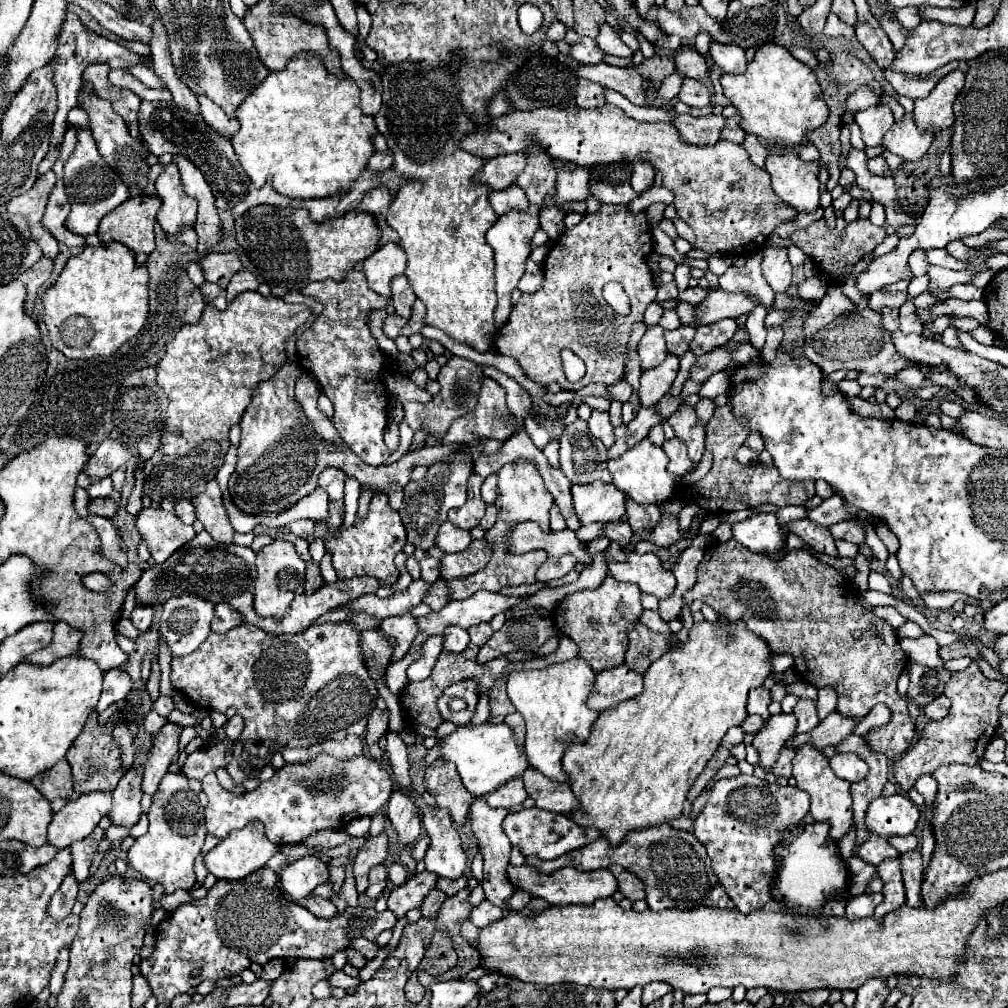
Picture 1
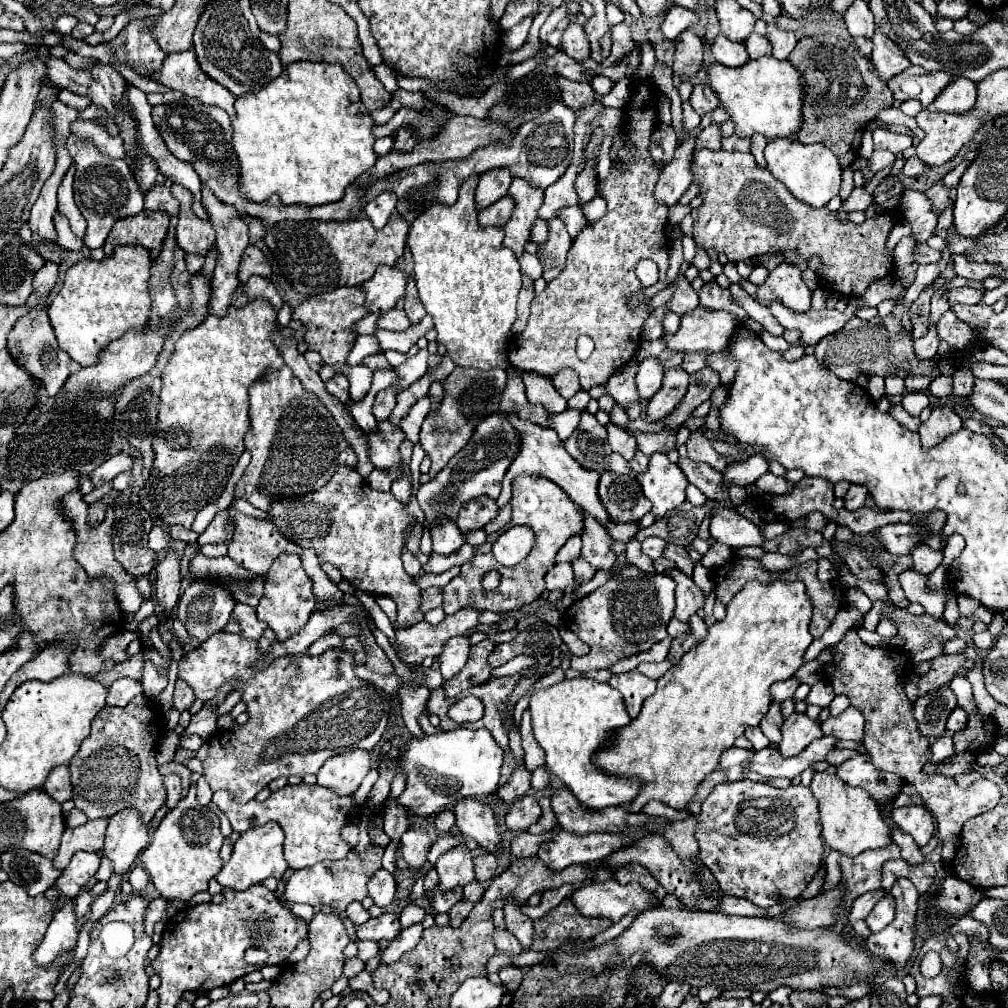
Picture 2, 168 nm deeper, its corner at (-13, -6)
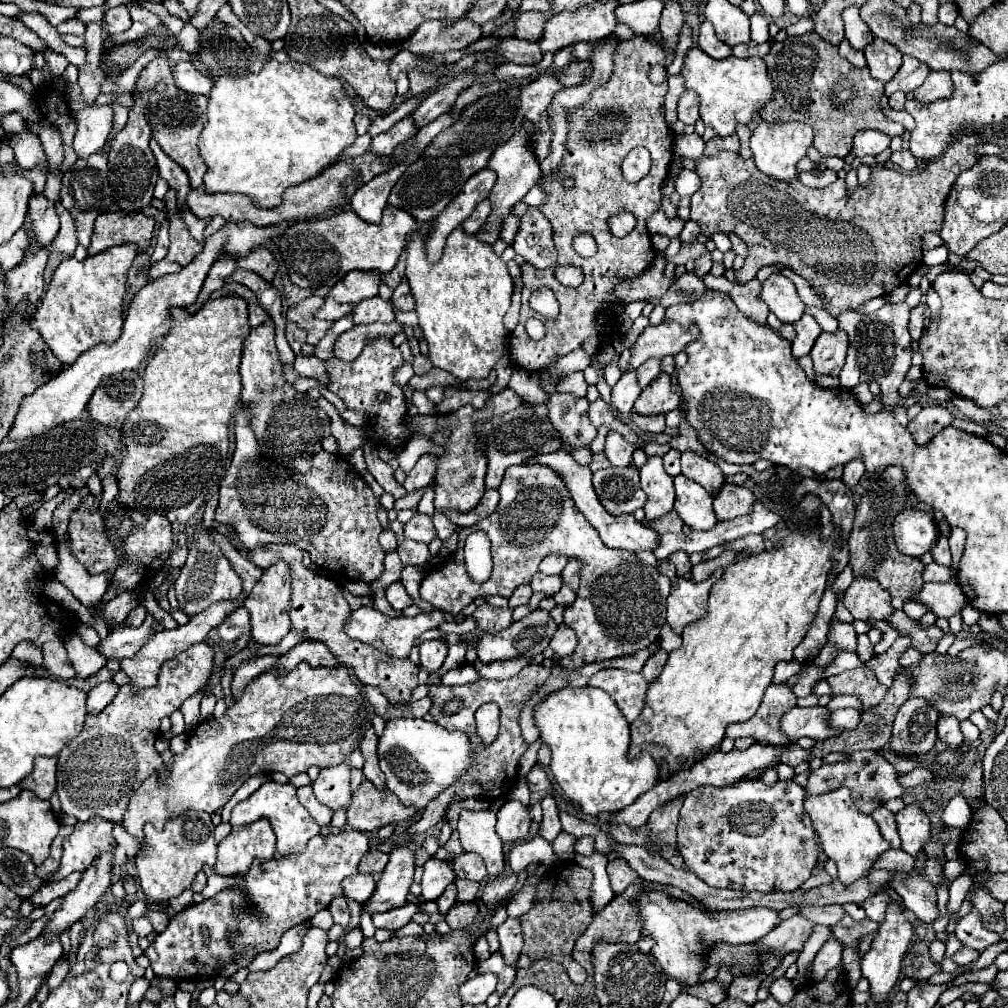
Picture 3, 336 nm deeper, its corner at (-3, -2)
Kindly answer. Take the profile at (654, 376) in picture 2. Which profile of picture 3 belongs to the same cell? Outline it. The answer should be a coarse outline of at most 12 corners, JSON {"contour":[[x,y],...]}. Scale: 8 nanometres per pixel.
{"contour":[[623,373],[611,391],[619,415],[631,413],[641,389],[635,373]]}

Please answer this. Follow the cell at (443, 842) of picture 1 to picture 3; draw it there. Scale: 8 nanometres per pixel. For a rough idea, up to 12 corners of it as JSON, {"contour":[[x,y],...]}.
{"contour":[[431,857],[423,873],[423,897],[435,901],[455,875],[447,861]]}

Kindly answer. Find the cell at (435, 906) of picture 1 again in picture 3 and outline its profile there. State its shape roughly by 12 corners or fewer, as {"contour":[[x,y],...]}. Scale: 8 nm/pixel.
{"contour":[[463,903],[445,915],[453,929],[471,927],[477,917],[475,903]]}

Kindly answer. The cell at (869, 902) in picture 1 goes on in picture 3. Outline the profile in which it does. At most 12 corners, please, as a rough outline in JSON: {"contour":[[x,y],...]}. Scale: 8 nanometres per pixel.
{"contour":[[877,893],[863,901],[871,921],[881,923],[891,897]]}

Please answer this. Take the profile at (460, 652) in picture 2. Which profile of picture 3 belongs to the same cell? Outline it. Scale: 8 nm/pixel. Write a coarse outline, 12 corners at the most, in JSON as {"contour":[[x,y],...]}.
{"contour":[[425,641],[419,667],[437,671],[447,657],[447,643]]}

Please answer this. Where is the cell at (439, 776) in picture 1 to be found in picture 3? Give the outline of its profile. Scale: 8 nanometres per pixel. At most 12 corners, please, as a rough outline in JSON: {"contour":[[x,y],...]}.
{"contour":[[461,811],[463,851],[477,853],[489,877],[505,871],[493,811]]}

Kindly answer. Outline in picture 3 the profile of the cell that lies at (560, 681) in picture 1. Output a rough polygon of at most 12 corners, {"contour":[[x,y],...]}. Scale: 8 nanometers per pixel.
{"contour":[[603,689],[537,705],[549,769],[591,817],[659,781]]}

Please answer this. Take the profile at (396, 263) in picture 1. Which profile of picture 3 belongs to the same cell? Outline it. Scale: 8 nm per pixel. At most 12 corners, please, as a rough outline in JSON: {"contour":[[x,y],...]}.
{"contour":[[349,271],[325,297],[317,319],[337,321],[375,297],[373,271]]}

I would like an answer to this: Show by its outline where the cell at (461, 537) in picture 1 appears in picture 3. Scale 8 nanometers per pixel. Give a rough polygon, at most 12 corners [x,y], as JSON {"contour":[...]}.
{"contour":[[415,513],[403,535],[429,543],[437,535],[431,517]]}

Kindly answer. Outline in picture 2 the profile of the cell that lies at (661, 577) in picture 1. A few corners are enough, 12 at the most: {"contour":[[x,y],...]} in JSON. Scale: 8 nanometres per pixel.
{"contour":[[679,569],[667,571],[677,583],[675,617],[689,617],[705,603],[703,591]]}

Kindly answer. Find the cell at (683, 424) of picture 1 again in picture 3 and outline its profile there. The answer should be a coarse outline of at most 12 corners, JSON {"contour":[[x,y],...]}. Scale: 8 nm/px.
{"contour":[[693,451],[681,455],[681,473],[715,497],[725,475]]}

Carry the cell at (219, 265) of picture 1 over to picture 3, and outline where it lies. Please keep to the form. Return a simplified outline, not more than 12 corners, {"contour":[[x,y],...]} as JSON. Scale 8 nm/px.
{"contour":[[265,247],[237,259],[237,267],[273,281],[277,263]]}

